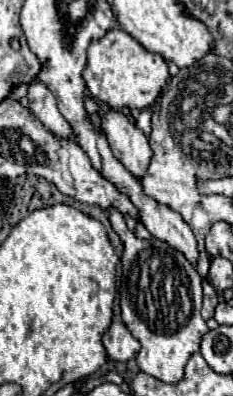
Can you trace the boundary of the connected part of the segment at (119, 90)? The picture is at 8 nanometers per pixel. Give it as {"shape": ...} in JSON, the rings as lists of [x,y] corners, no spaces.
{"shape":[[[115,27],[107,31],[105,37],[89,45],[83,79],[91,97],[101,103],[107,103],[111,109],[145,109],[159,97],[159,93],[167,85],[169,71],[161,55],[147,51],[139,41],[127,35],[127,31]]]}

